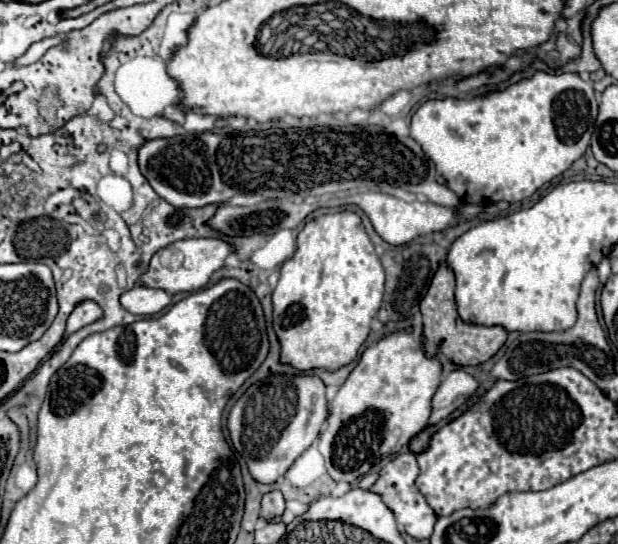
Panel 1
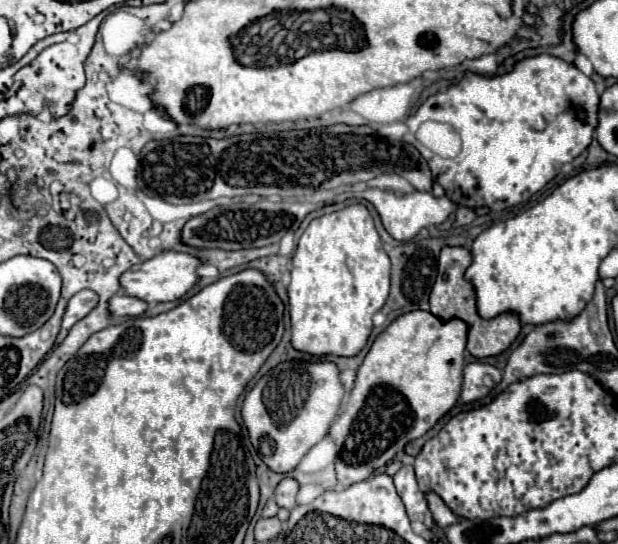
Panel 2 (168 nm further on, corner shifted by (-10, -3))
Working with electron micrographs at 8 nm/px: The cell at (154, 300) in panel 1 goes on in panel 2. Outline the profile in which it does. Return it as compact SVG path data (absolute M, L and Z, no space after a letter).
M119 292L109 300L109 310L115 316L131 316L131 318L135 318L135 316L145 314L147 302L135 298L135 296L127 296L127 294Z

